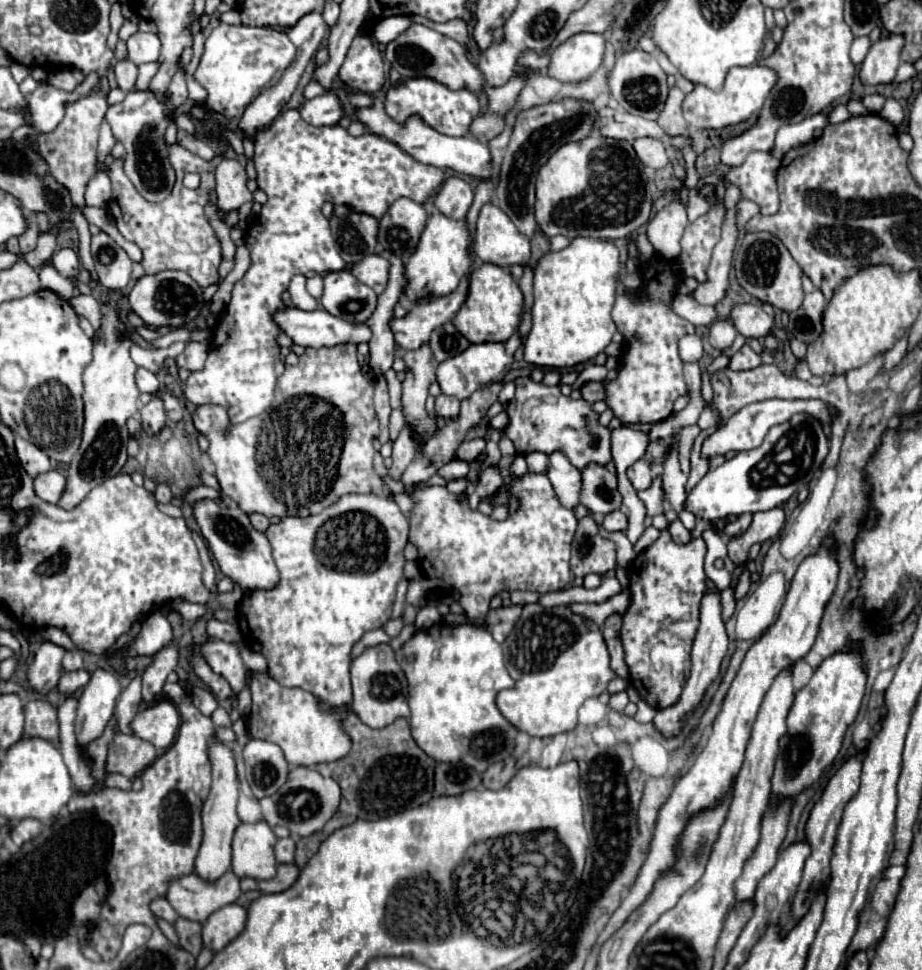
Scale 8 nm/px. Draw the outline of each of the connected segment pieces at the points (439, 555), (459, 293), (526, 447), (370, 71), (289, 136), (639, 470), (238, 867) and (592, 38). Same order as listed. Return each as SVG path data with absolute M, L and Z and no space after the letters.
M527 473L511 483L511 489L515 497L519 497L521 507L515 515L507 517L505 521L493 521L491 517L469 509L467 501L459 501L457 495L449 493L445 487L427 487L417 489L411 497L415 501L415 507L411 511L411 535L409 541L417 545L419 549L419 565L427 573L427 577L443 579L451 585L455 585L461 593L461 607L465 609L467 617L473 621L473 625L487 629L485 617L489 613L489 603L495 595L501 591L537 591L537 593L549 593L549 591L561 591L571 581L569 571L569 557L571 557L571 537L577 529L575 513L559 503L555 497L555 491L545 475Z
M469 273L461 279L461 283L453 293L439 297L431 303L427 301L413 305L401 319L393 317L389 321L389 329L395 335L397 347L409 351L427 343L433 329L437 329L447 321L453 321L453 317L467 299L467 291L469 291Z
M515 379L515 385L515 397L505 407L509 423L503 433L513 441L521 455L529 455L533 451L563 451L577 469L583 469L589 463L607 465L611 461L611 429L599 423L599 413L593 411L591 403L583 397L565 397L557 385L549 387L531 379Z
M361 31L349 47L345 63L339 69L339 79L355 91L375 93L385 83L381 53L375 49L369 33Z
M297 109L283 111L275 121L257 133L255 137L255 171L257 171L257 185L267 193L267 203L263 203L261 213L245 231L245 247L251 253L251 267L243 275L241 281L235 283L231 301L225 311L219 315L215 327L211 329L211 345L209 357L201 371L193 371L185 383L185 397L193 405L221 405L233 423L243 423L251 417L261 415L273 401L275 393L275 363L279 361L281 347L277 343L279 327L273 321L273 315L285 309L283 291L287 291L289 281L297 273L329 273L341 271L345 267L341 255L335 251L333 235L329 227L329 219L323 217L321 207L325 201L335 205L347 205L357 213L371 215L381 219L391 203L399 197L409 197L415 203L425 203L433 197L439 185L445 179L445 171L439 167L423 165L403 153L397 145L373 135L365 133L361 137L351 137L347 129L339 125L331 127L315 127L301 119Z
M639 459L639 461L635 461L635 463L627 469L627 477L629 477L629 481L633 483L633 487L635 487L637 491L643 491L643 489L647 489L647 487L651 485L651 481L653 481L653 477L651 477L651 465L649 465L645 459Z
M261 821L261 823L241 823L235 831L235 837L233 837L231 871L237 877L251 877L255 881L267 881L267 879L275 877L275 873L277 873L277 861L275 861L275 855L273 855L275 841L277 841L277 837L265 821Z
M577 33L559 45L549 63L549 77L575 83L587 79L593 71L599 69L605 53L605 37L597 33Z

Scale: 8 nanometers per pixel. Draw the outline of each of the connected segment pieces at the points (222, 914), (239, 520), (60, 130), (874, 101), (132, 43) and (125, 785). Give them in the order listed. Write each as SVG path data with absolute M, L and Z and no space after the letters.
M225 905L217 909L203 923L203 945L211 951L221 951L227 943L231 943L247 923L247 909L241 905Z
M203 499L193 505L193 515L223 575L231 577L245 593L273 589L279 583L279 571L271 557L271 545L265 533L253 529L249 517L239 507L219 507L213 499Z
M93 91L87 97L81 97L77 103L67 107L65 119L59 123L59 127L47 135L39 135L37 145L39 153L47 161L51 175L61 183L73 201L73 205L83 207L85 205L85 187L93 177L95 171L95 153L97 153L97 137L99 137L99 125L107 111L107 95L101 91Z
M873 93L873 95L865 95L861 101L863 101L863 105L867 107L869 113L879 113L883 109L883 103L887 101L887 97L879 95L879 93Z
M139 31L127 39L127 51L129 51L129 61L133 61L135 65L157 61L161 51L161 41L155 33Z
M107 775L107 779L105 779L105 783L109 785L109 787L119 787L119 789L131 789L131 779L129 777L123 777L123 775Z

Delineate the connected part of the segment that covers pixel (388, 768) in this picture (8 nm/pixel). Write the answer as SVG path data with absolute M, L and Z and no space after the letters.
M351 711L345 721L345 729L353 741L349 755L335 763L321 763L315 767L323 777L339 781L341 805L319 833L313 833L311 837L301 837L297 841L295 865L299 865L301 869L317 853L319 845L339 827L351 825L357 819L369 821L375 819L375 815L391 817L403 813L405 809L425 805L433 797L435 761L415 745L407 719L397 719L393 725L387 725L383 729L371 729L361 723L361 719Z

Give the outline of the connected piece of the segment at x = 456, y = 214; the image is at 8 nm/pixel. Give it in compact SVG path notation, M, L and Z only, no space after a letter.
M459 177L445 179L445 183L441 185L435 197L435 207L443 215L457 219L457 221L465 219L471 203L473 203L473 189L469 187L469 183L465 183Z

